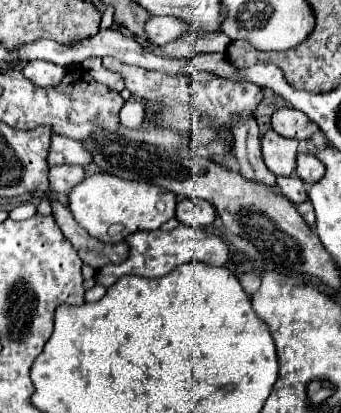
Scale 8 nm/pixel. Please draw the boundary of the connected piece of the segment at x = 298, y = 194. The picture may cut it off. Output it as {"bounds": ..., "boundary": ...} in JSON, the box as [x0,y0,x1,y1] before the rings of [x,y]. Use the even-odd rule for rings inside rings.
{"bounds":[277,174,307,204],"boundary":[[[297,174],[291,176],[279,176],[277,178],[277,188],[281,190],[281,194],[293,202],[293,204],[301,204],[307,200],[307,188],[303,184],[303,180]]]}

